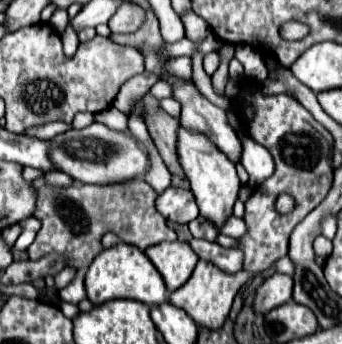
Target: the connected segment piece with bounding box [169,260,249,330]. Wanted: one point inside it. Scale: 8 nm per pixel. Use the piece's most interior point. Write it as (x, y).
(207, 297)

